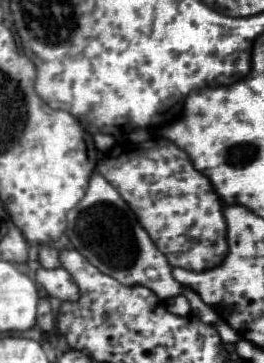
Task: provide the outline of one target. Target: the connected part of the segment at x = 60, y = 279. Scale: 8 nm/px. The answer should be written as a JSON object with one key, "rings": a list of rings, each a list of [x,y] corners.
{"rings":[[[39,267],[35,279],[47,291],[49,297],[55,297],[59,301],[77,301],[79,299],[79,287],[75,285],[75,279],[63,267],[59,269]]]}

